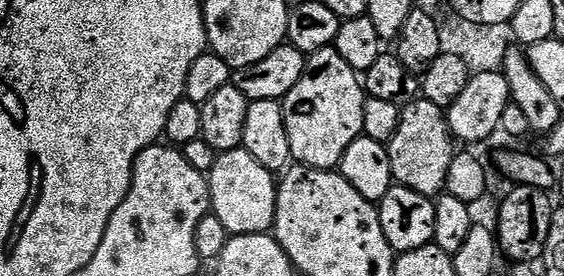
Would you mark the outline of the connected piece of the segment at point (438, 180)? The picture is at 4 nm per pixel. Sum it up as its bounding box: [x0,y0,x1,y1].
[388,97,456,197]

